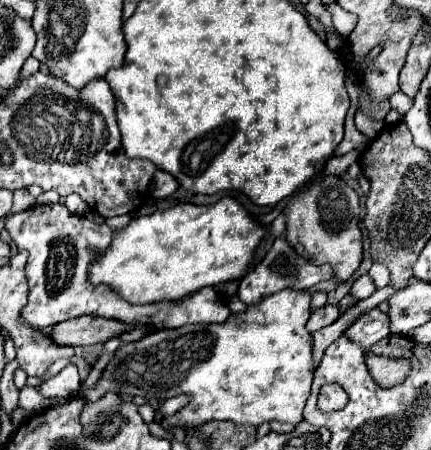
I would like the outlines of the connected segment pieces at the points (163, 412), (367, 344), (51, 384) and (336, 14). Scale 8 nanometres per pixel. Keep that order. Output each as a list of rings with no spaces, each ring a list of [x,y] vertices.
[[[175,396],[175,398],[161,400],[161,402],[159,402],[157,412],[159,412],[159,416],[161,416],[161,418],[167,418],[167,416],[171,416],[171,414],[179,412],[181,408],[185,408],[185,406],[189,404],[189,400],[191,400],[191,396]]]
[[[373,308],[371,312],[363,314],[363,318],[359,318],[347,330],[347,336],[353,338],[357,344],[363,344],[363,348],[371,348],[371,344],[383,340],[387,334],[391,334],[389,316],[383,314],[379,308]]]
[[[67,364],[57,376],[49,378],[47,382],[43,382],[39,386],[43,396],[65,396],[65,398],[73,398],[79,390],[79,374],[77,374],[77,364]]]
[[[336,2],[326,5],[331,13],[335,30],[343,37],[347,37],[355,28],[357,16],[343,10]]]

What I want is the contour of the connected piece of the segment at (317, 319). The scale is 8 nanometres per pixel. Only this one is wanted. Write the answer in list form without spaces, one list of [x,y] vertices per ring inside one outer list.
[[[327,304],[327,306],[323,306],[323,308],[319,308],[319,310],[315,310],[315,312],[311,314],[311,318],[309,318],[309,322],[307,322],[307,330],[309,330],[309,332],[321,330],[321,328],[333,324],[337,318],[339,318],[339,308],[333,306],[333,304]]]

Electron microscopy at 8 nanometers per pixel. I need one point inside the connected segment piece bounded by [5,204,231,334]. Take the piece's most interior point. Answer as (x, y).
(61, 246)

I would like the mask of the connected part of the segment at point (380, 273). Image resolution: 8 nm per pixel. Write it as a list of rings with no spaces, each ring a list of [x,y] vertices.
[[[373,264],[371,276],[373,276],[373,280],[375,280],[377,288],[387,286],[387,284],[389,284],[389,280],[391,280],[391,278],[389,278],[389,270],[387,270],[387,266],[385,266],[385,264],[377,264],[377,270],[375,270],[375,264]]]

